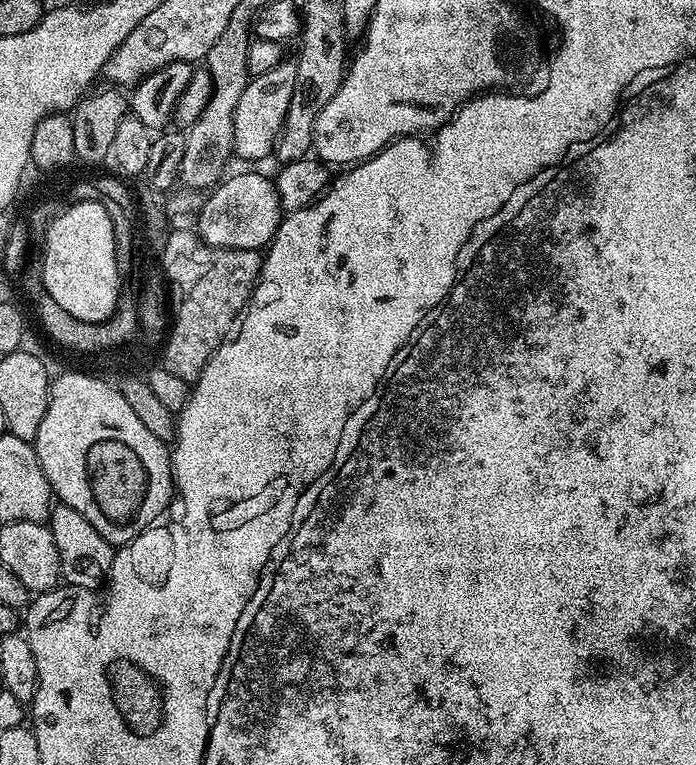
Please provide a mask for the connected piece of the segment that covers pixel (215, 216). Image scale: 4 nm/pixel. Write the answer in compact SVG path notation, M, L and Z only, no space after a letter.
M240 172L237 176L229 175L215 185L216 188L208 196L208 201L198 208L199 220L195 226L201 240L205 240L215 248L233 248L234 250L264 250L274 238L276 227L282 219L280 199L276 193L276 185L260 172Z

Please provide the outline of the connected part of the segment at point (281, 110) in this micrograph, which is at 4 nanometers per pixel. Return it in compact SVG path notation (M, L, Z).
M282 62L274 66L274 70L266 70L266 74L258 74L249 79L246 90L238 98L238 106L234 110L234 142L235 155L244 160L260 160L267 152L271 153L284 128L284 119L290 110L290 102L294 94L296 66L292 62Z

